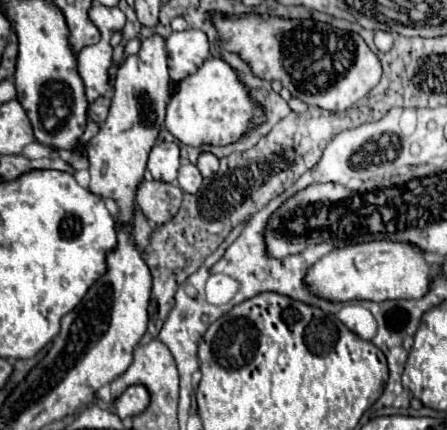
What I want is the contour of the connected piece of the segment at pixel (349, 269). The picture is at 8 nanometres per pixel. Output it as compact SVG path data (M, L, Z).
M371 241L335 249L315 261L305 273L309 293L331 303L347 301L387 301L387 299L419 299L429 291L431 265L423 259L421 249L411 243Z

